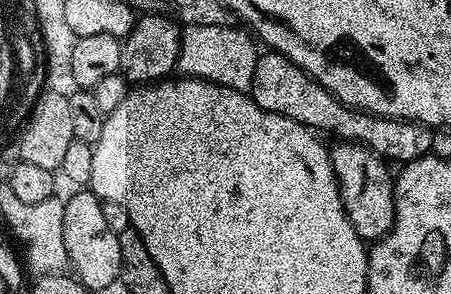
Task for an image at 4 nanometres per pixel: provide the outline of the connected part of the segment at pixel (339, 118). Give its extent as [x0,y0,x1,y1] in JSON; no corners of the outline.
[249,50,432,165]

